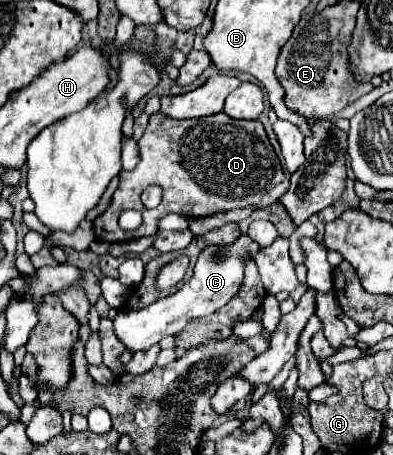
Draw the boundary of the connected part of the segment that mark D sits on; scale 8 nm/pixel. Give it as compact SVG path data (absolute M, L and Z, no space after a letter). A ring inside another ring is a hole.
M158 112L150 116L146 132L138 140L138 150L140 162L134 170L120 172L120 186L112 194L110 206L94 220L94 234L100 242L114 244L154 236L158 232L158 220L166 214L206 218L246 206L262 210L274 204L290 186L260 120L234 120L224 112L208 118L172 120ZM162 176L166 176L166 188L162 188L164 196L160 206L154 210L142 208L142 190L152 184L160 186ZM128 208L140 210L144 216L144 224L134 232L118 228L118 216Z

